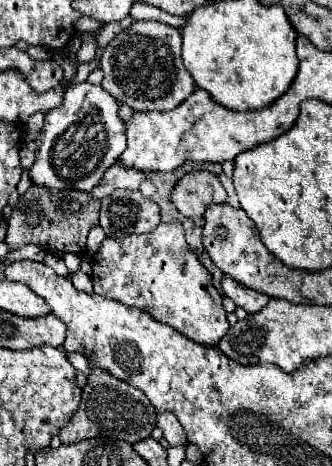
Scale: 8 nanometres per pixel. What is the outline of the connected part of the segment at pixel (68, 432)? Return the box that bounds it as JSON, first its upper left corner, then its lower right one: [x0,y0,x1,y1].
[60,357,156,445]

